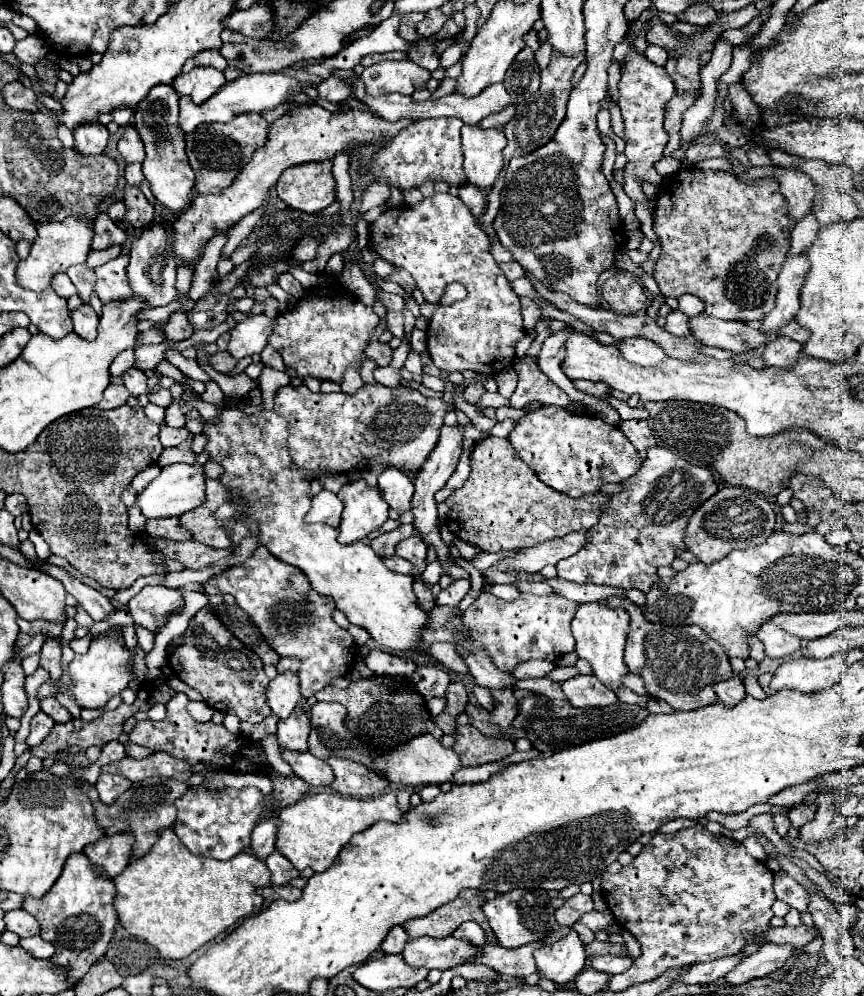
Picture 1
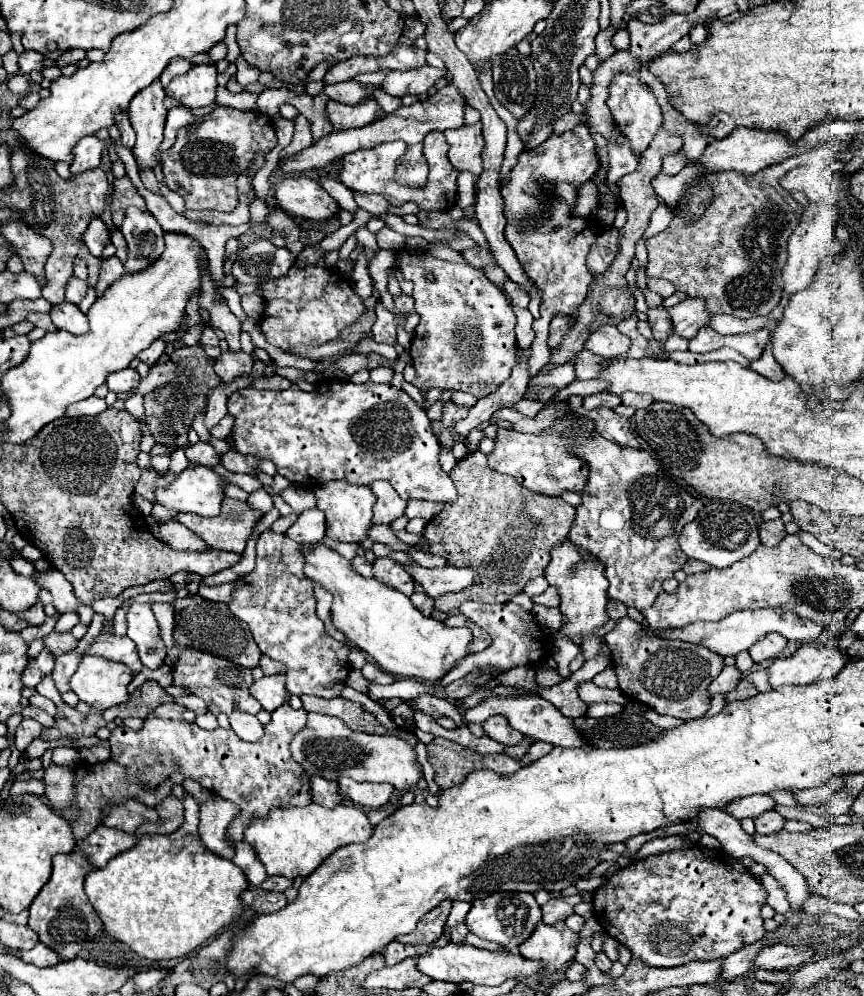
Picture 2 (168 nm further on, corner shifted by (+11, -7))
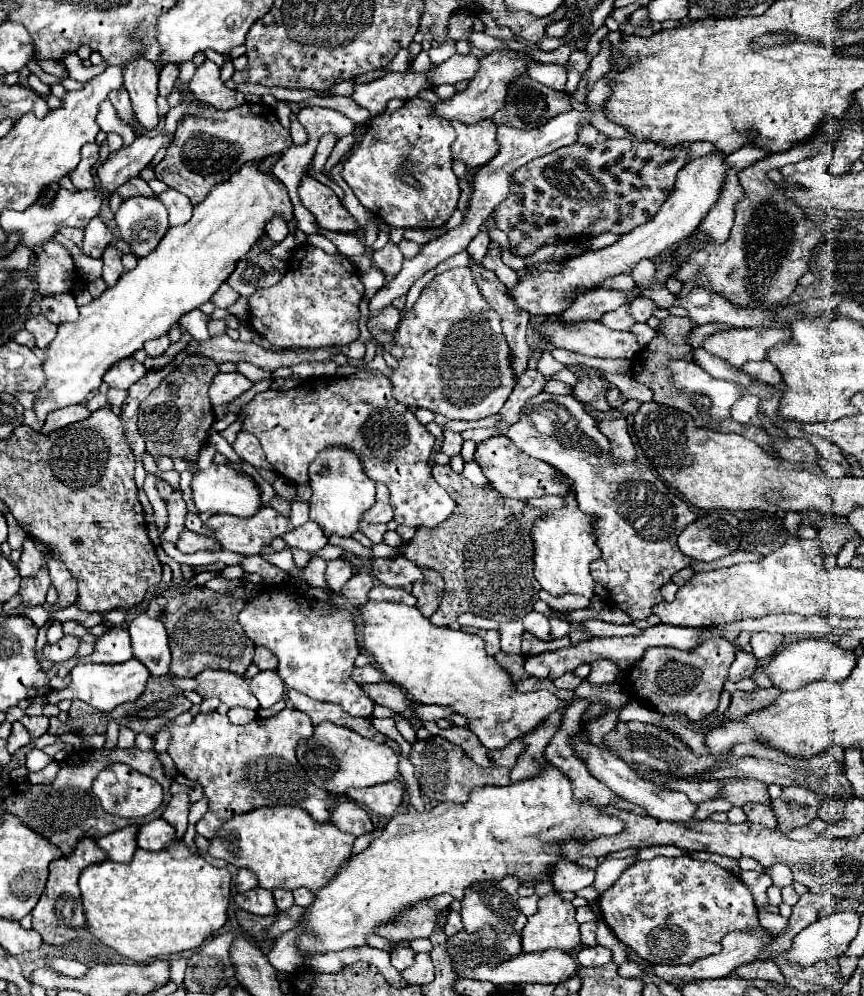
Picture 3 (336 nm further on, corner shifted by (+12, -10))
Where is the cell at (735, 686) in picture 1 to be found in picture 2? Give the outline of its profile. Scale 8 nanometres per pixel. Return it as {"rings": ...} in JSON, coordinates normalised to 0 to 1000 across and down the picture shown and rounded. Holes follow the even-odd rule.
{"rings":[[[852,668],[838,670],[836,676],[822,686],[822,696],[824,698],[831,698],[831,696],[838,696],[840,698],[840,696],[845,696],[854,688],[856,682],[859,682],[859,676],[854,674]]]}

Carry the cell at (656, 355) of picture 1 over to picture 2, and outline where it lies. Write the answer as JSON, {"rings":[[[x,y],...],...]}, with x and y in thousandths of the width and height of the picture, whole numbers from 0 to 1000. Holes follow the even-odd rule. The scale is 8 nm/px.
{"rings":[[[694,326],[676,344],[676,350],[697,358],[718,358],[729,348],[729,340],[708,326]]]}

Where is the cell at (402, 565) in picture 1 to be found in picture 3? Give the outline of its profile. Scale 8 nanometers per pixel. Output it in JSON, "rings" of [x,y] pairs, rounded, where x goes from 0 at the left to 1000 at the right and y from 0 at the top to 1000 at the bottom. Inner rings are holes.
{"rings":[[[397,560],[381,562],[378,564],[378,572],[376,572],[376,580],[378,580],[381,590],[385,594],[392,594],[399,588],[399,584],[409,580],[409,570]]]}

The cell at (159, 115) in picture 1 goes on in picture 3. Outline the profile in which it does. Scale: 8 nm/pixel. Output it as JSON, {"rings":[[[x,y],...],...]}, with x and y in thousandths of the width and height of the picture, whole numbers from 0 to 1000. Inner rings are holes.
{"rings":[[[156,60],[145,64],[145,90],[152,96],[154,112],[161,124],[168,131],[179,131],[184,124],[182,114],[182,80],[184,70],[179,70],[177,62]]]}

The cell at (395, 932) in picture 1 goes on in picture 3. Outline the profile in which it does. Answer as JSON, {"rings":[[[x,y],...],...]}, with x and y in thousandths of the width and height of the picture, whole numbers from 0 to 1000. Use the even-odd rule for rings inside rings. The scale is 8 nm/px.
{"rings":[[[459,952],[459,954],[453,956],[453,968],[462,976],[469,974],[469,972],[473,972],[476,966],[478,966],[478,962],[480,962],[480,956],[476,952]]]}

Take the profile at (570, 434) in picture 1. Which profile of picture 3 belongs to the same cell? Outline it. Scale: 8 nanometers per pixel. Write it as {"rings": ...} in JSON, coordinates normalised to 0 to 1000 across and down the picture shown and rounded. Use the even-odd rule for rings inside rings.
{"rings":[[[571,438],[557,446],[552,446],[550,452],[550,464],[557,468],[559,476],[564,478],[566,486],[578,492],[587,500],[598,500],[598,502],[612,502],[622,498],[633,498],[633,496],[645,496],[654,498],[659,496],[663,484],[654,480],[647,472],[635,468],[628,462],[619,462],[610,456],[605,456],[594,444],[587,442],[587,438]]]}

